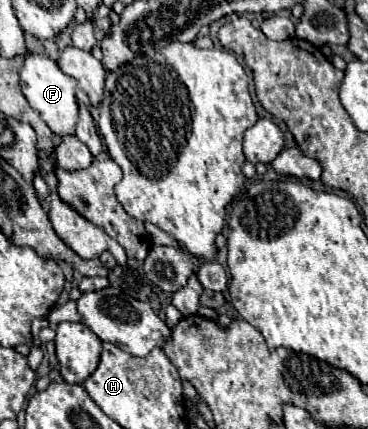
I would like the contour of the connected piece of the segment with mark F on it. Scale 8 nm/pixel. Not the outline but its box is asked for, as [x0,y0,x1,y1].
[19,53,77,137]

